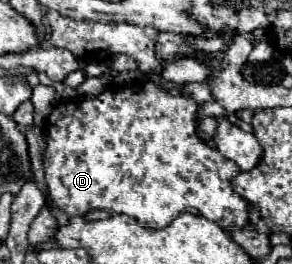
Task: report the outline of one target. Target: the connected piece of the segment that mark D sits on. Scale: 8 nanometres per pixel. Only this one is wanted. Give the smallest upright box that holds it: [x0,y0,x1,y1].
[44,81,250,231]

